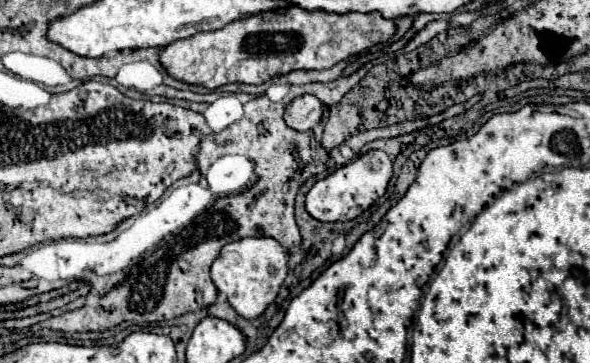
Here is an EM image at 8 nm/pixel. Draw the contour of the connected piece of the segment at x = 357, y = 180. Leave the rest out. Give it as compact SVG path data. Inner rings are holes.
M368 151L352 163L336 169L328 177L314 183L306 195L306 211L324 223L340 223L356 219L368 207L372 207L384 193L392 177L392 161L384 151Z

